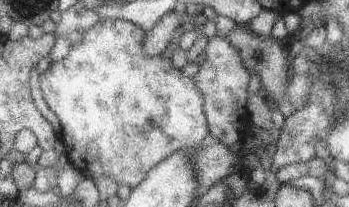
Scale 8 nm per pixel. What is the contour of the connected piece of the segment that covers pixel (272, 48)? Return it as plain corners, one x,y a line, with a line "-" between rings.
235,24
235,30
225,38
241,56
245,68
251,72
251,76
257,76
261,78
261,88
265,88
265,98
273,98
277,102
277,110
287,118
291,112
295,112
291,106
289,106
289,98
285,96
285,86
291,78
291,70
289,70
289,56
283,52
281,48
281,42
277,42
275,38
267,38
267,36
257,36
253,34
249,28
245,30
245,26
237,26

